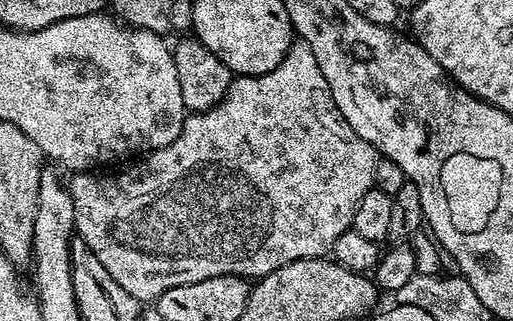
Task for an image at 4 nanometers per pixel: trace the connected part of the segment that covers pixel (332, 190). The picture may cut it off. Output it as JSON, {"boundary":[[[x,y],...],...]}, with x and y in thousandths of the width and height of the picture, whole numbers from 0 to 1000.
{"boundary":[[[575,121],[569,125],[556,184],[548,184],[548,196],[540,196],[540,209],[532,209],[532,221],[513,227],[507,240],[460,237],[444,271],[442,293],[415,336],[404,340],[396,352],[372,352],[359,361],[357,405],[345,421],[345,433],[337,433],[337,445],[329,445],[322,458],[292,467],[281,489],[287,492],[273,514],[259,517],[257,526],[240,526],[234,539],[209,539],[203,551],[191,551],[185,542],[191,536],[185,533],[148,536],[144,542],[148,551],[140,558],[138,576],[135,564],[135,598],[142,620],[142,657],[146,660],[144,723],[150,729],[152,748],[168,757],[173,782],[181,782],[181,794],[189,794],[189,807],[197,807],[197,819],[205,829],[205,844],[212,844],[212,857],[220,857],[220,869],[228,869],[228,882],[236,882],[236,894],[244,894],[244,907],[251,907],[251,919],[259,919],[275,944],[287,944],[287,938],[294,944],[308,931],[322,907],[329,907],[337,894],[384,882],[392,869],[407,869],[409,863],[480,863],[483,869],[503,869],[515,863],[520,850],[532,847],[540,832],[548,832],[556,819],[571,819],[579,807],[637,801],[651,779],[657,741],[674,713],[684,710],[688,657],[696,657],[696,632],[704,632],[704,607],[712,607],[731,573],[727,533],[731,530],[735,470],[719,442],[704,433],[704,421],[696,421],[696,408],[688,408],[688,396],[680,396],[680,383],[665,358],[657,321],[649,321],[649,296],[641,283],[641,259],[634,259],[634,234],[626,234],[626,209],[618,209],[618,181],[610,171],[610,159],[602,159],[602,134]]]}

